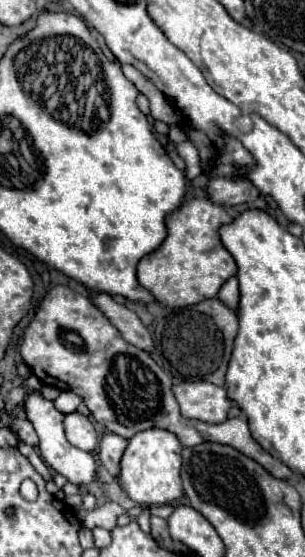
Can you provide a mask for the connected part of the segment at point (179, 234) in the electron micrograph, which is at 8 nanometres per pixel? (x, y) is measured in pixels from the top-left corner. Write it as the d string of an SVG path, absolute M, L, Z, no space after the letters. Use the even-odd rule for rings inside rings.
M195 197L185 201L181 209L167 215L167 239L159 249L139 261L139 283L167 307L187 307L213 299L221 285L237 273L237 263L231 253L221 245L219 227L231 223L233 217L223 205L213 203L209 197Z

